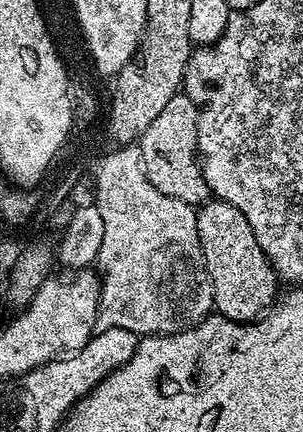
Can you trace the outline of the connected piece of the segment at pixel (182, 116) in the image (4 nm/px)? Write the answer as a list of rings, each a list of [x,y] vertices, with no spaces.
[[[178,93],[161,108],[161,112],[153,119],[153,124],[145,128],[145,132],[137,143],[139,155],[145,168],[145,176],[149,176],[149,184],[157,188],[157,192],[165,192],[165,196],[173,196],[173,200],[181,200],[193,207],[200,207],[208,201],[209,191],[199,165],[199,145],[197,144],[197,120],[200,107],[185,93]]]

